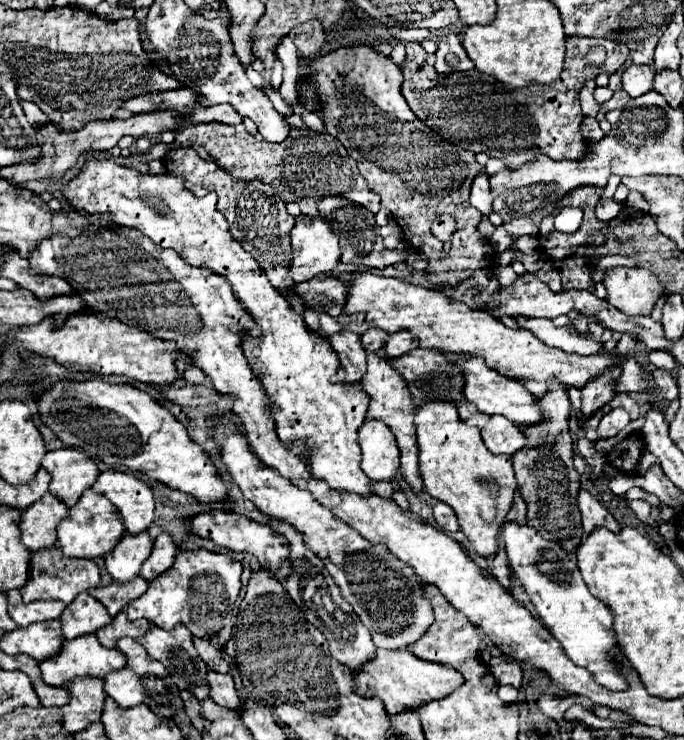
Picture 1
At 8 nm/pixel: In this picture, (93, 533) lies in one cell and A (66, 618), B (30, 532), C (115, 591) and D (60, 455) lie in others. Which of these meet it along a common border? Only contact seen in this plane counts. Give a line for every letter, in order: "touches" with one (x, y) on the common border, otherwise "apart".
A: apart
B: touches (59, 523)
C: apart
D: touches (80, 496)

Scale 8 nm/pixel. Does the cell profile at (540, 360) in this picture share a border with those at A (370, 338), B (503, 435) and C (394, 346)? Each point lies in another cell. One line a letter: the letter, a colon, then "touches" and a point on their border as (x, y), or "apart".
A: touches (379, 328)
B: apart
C: touches (409, 332)

